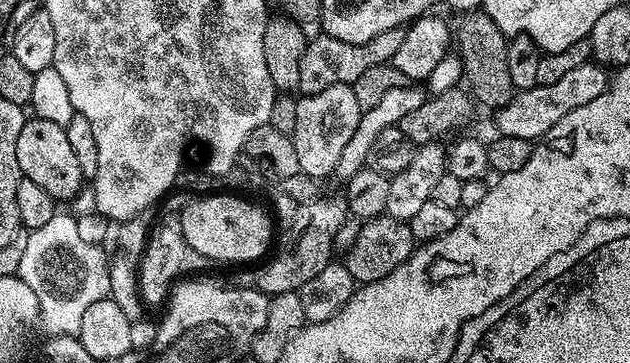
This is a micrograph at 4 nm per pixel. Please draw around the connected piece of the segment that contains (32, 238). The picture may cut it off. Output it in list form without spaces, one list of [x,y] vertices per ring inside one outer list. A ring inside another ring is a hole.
[[[56,212],[53,219],[42,228],[37,228],[27,234],[27,246],[23,250],[21,262],[18,266],[17,275],[27,284],[37,298],[39,304],[39,322],[51,336],[75,336],[81,328],[81,319],[86,310],[97,300],[110,295],[108,276],[108,255],[100,245],[86,244],[81,240],[76,224],[76,217],[70,213]]]

